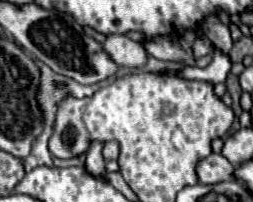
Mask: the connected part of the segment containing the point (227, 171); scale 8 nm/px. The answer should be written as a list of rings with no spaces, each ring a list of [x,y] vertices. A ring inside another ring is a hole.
[[[210,154],[208,158],[200,160],[196,172],[202,184],[216,184],[222,180],[234,178],[234,164],[230,164],[222,154]]]

